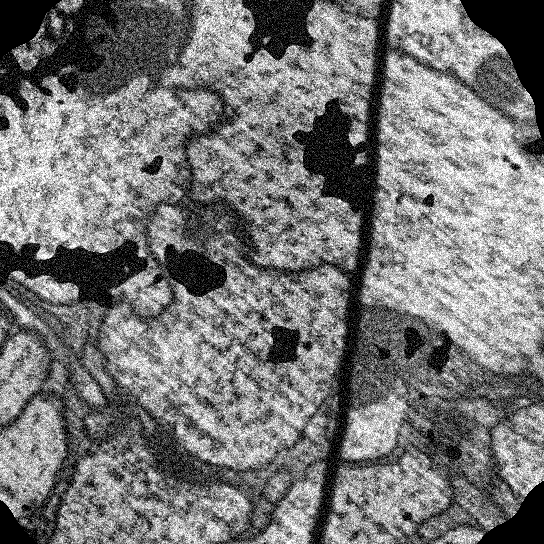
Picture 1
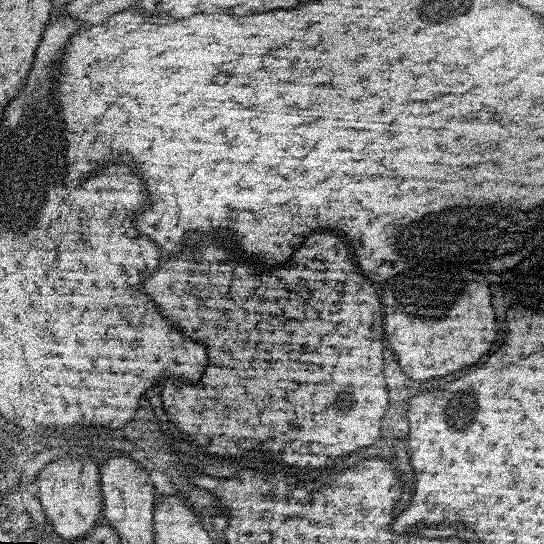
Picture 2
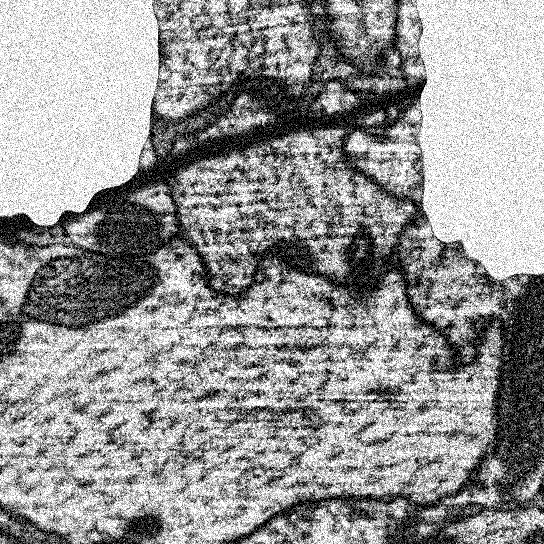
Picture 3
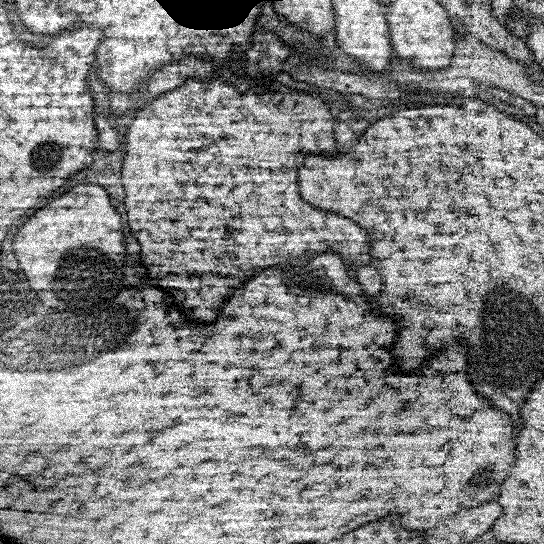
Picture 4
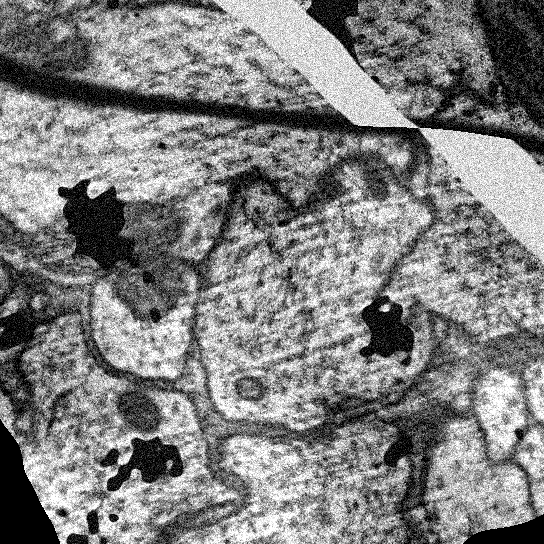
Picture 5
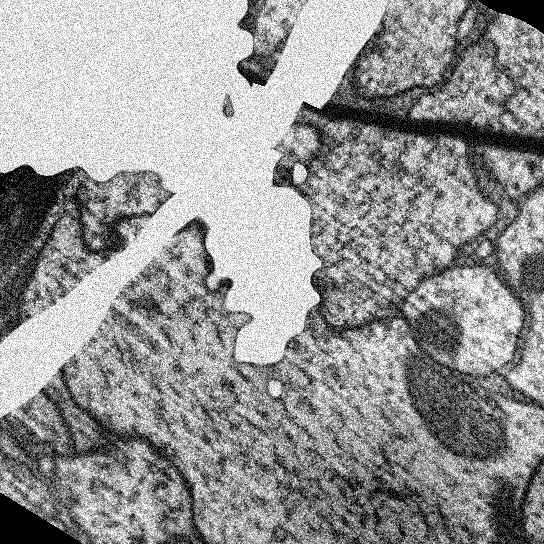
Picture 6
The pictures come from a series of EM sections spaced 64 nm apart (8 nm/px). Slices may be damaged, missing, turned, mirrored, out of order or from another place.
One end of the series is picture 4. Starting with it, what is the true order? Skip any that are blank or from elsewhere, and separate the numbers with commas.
4, 1, 2, 5, 3, 6

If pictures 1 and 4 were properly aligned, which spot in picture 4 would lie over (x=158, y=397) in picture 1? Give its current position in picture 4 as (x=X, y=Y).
(x=248, y=113)

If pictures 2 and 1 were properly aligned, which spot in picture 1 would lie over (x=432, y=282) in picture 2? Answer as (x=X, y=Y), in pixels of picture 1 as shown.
(x=368, y=370)

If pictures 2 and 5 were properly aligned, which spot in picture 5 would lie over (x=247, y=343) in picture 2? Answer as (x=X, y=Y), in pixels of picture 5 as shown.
(x=332, y=309)

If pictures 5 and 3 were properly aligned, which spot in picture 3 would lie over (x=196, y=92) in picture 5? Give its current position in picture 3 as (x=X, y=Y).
(x=244, y=433)

